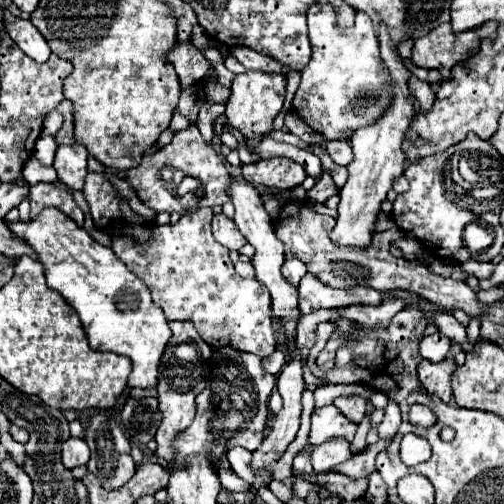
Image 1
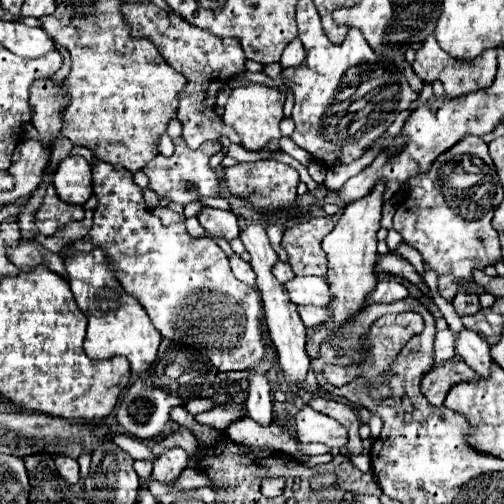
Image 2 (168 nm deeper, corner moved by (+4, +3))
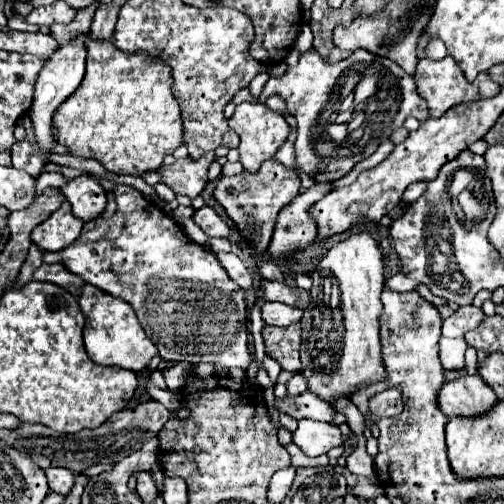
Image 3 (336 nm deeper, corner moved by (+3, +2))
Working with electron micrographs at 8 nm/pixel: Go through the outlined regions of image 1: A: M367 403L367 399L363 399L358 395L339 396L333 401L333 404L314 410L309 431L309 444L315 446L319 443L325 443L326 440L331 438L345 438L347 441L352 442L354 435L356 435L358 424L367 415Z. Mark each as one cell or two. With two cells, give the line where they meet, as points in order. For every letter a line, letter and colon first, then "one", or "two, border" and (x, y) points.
A: two, border (332, 404), (345, 414), (357, 424)

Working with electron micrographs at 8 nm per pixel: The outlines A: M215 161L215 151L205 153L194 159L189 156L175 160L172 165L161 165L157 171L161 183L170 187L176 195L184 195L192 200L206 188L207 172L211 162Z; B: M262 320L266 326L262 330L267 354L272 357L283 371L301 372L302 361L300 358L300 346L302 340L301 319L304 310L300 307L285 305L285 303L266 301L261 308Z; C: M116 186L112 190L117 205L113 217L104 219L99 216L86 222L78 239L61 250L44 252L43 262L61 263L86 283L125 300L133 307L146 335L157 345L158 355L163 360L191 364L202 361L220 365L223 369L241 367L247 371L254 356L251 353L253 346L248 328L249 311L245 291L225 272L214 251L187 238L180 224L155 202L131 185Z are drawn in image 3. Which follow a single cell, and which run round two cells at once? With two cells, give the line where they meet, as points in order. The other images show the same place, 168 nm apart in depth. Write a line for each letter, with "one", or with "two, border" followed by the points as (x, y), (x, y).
A: one
B: two, border (299, 322), (292, 322), (286, 326), (266, 326)
C: one

